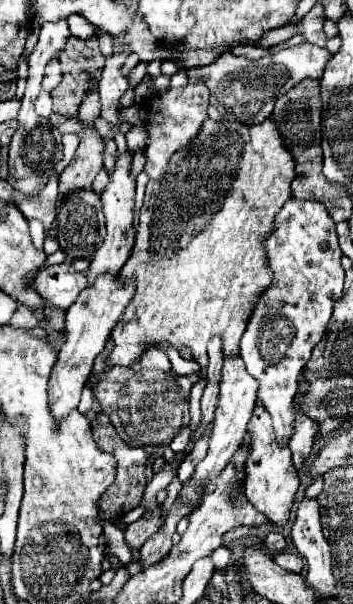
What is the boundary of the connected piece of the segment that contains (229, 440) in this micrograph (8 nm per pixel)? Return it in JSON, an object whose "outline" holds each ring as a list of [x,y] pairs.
{"outline":[[[240,357],[234,359],[226,359],[224,361],[224,369],[222,369],[222,381],[220,381],[220,399],[218,399],[218,409],[216,409],[216,417],[214,417],[214,431],[210,437],[210,449],[208,455],[198,463],[196,467],[196,475],[184,483],[180,497],[184,501],[198,501],[200,493],[198,493],[198,481],[206,479],[212,481],[226,465],[228,459],[234,455],[234,451],[240,447],[244,435],[246,435],[246,425],[252,417],[252,411],[258,403],[258,381],[246,371],[246,365],[242,363]]]}

